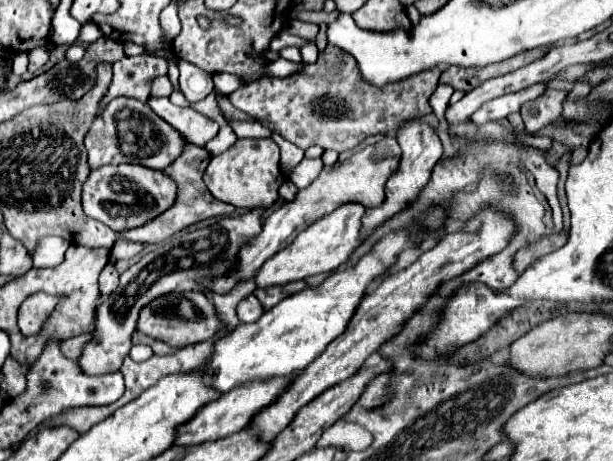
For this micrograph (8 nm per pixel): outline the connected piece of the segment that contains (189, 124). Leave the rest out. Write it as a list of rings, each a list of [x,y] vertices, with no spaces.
[[[151,96],[149,98],[149,106],[167,124],[171,124],[177,132],[181,132],[183,138],[187,138],[191,144],[205,146],[219,132],[219,124],[215,124],[213,120],[197,114],[193,108],[179,108],[175,104],[171,104],[169,98],[155,98],[155,96]]]

